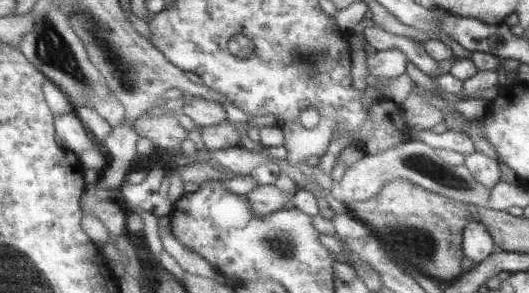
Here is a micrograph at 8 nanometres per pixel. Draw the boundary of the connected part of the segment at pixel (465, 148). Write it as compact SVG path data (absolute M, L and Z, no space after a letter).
M421 130L419 131L419 133L416 133L415 135L409 135L407 131L407 135L408 135L408 139L420 141L421 143L428 145L428 147L433 148L435 151L444 149L447 151L458 153L459 155L462 155L464 157L466 155L472 154L475 151L468 135L463 132L448 130L448 131L444 131L444 133L434 134L431 133L430 130Z

